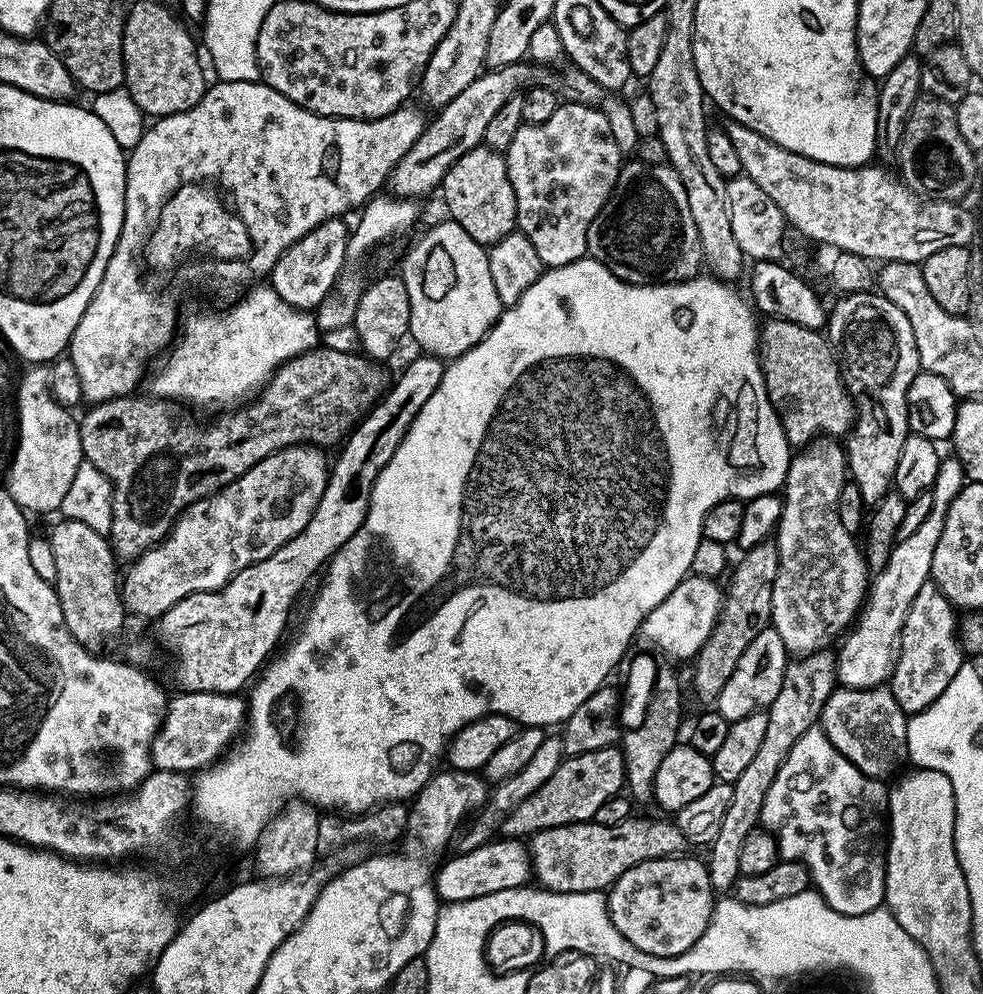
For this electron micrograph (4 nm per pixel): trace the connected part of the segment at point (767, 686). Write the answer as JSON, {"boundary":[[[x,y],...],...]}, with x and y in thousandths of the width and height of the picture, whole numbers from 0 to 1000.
{"boundary":[[[784,630],[776,632],[771,642],[767,642],[767,646],[759,650],[755,662],[751,662],[751,670],[747,670],[743,686],[739,686],[739,690],[734,690],[734,698],[730,698],[727,715],[744,726],[751,722],[759,722],[759,718],[782,712],[787,702],[791,702],[791,694],[796,694],[796,682],[803,663],[804,657],[791,639],[791,634]]]}

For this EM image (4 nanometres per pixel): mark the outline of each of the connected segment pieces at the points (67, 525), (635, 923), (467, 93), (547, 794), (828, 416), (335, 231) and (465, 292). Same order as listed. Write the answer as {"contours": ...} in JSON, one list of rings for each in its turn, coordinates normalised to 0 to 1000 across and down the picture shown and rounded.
{"contours":[[[[61,521],[58,524],[51,542],[59,573],[55,591],[63,610],[65,629],[80,648],[91,654],[98,654],[101,648],[108,647],[126,632],[128,613],[120,575],[118,579],[120,560],[114,554],[111,540],[100,537],[100,533],[92,533],[87,525],[72,521]]],[[[701,859],[654,865],[641,871],[623,892],[617,894],[616,908],[621,928],[649,956],[665,960],[677,968],[698,960],[718,936],[724,923],[726,898],[715,864]]],[[[537,62],[520,64],[514,68],[503,68],[488,73],[466,99],[462,99],[443,114],[444,117],[432,126],[427,141],[417,147],[417,151],[401,167],[397,178],[397,189],[402,196],[416,199],[428,199],[438,189],[447,190],[452,184],[452,176],[478,151],[489,148],[494,135],[494,127],[511,111],[511,107],[526,96],[530,91],[536,90],[542,84],[541,68]]],[[[630,752],[609,753],[579,761],[571,766],[551,791],[547,791],[547,795],[512,818],[507,829],[508,836],[517,843],[540,843],[556,833],[605,826],[610,812],[621,803],[632,800],[636,789],[635,758]]],[[[778,321],[771,330],[771,353],[779,396],[783,400],[785,411],[791,416],[793,428],[798,430],[803,448],[817,449],[833,439],[859,441],[866,436],[871,408],[859,387],[855,365],[850,362],[846,347],[831,331],[812,328],[799,322]]],[[[343,219],[319,227],[315,235],[303,239],[303,243],[299,243],[299,247],[295,247],[287,260],[283,260],[275,275],[275,288],[291,305],[300,310],[319,312],[328,300],[336,296],[336,288],[340,288],[352,270],[350,261],[356,229],[350,224],[349,220]]],[[[459,219],[433,230],[416,247],[405,276],[417,296],[415,338],[428,355],[449,360],[469,358],[509,321],[511,307],[498,280],[493,246],[482,243]]]]}

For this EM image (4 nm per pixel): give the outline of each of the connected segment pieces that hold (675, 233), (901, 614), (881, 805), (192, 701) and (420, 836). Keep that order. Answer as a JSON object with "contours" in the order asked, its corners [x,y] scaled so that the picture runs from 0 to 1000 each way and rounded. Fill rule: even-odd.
{"contours":[[[[646,159],[639,162],[632,168],[627,180],[627,186],[623,192],[623,198],[614,204],[612,211],[608,215],[608,219],[604,219],[604,223],[600,223],[600,231],[596,235],[598,258],[608,263],[612,268],[620,270],[630,282],[635,283],[637,286],[665,286],[668,284],[682,286],[689,282],[703,282],[705,278],[713,273],[716,266],[716,253],[710,239],[710,227],[706,227],[706,219],[702,216],[702,203],[698,203],[698,187],[694,187],[694,179],[690,179],[690,175],[685,171],[683,165],[679,163],[659,165],[655,161]]],[[[970,459],[959,460],[948,490],[948,512],[946,517],[942,517],[942,525],[938,525],[938,529],[934,529],[926,541],[916,543],[903,556],[901,569],[890,576],[881,607],[865,635],[858,641],[859,649],[852,652],[850,683],[858,691],[894,692],[904,687],[907,672],[911,668],[916,635],[934,594],[945,587],[948,578],[946,565],[950,565],[950,549],[954,549],[954,541],[958,541],[962,513],[966,513],[966,505],[970,505],[982,486],[981,471],[977,464]]],[[[832,730],[820,734],[808,755],[800,759],[796,775],[787,779],[779,807],[775,807],[773,829],[778,837],[789,842],[793,865],[811,865],[822,874],[825,892],[834,898],[841,909],[858,922],[876,922],[899,909],[899,862],[901,860],[901,818],[903,793],[899,785],[877,779],[840,742]]],[[[180,695],[178,699],[179,701],[176,699],[171,705],[167,724],[163,727],[163,732],[155,747],[155,768],[162,775],[199,779],[207,774],[215,773],[237,752],[238,745],[249,735],[250,704],[247,699],[234,696]]],[[[463,775],[445,776],[433,791],[418,806],[415,813],[415,845],[427,857],[444,857],[456,848],[461,848],[465,840],[464,832],[472,825],[479,813],[492,813],[498,801],[498,789],[487,776],[465,777]]]]}

